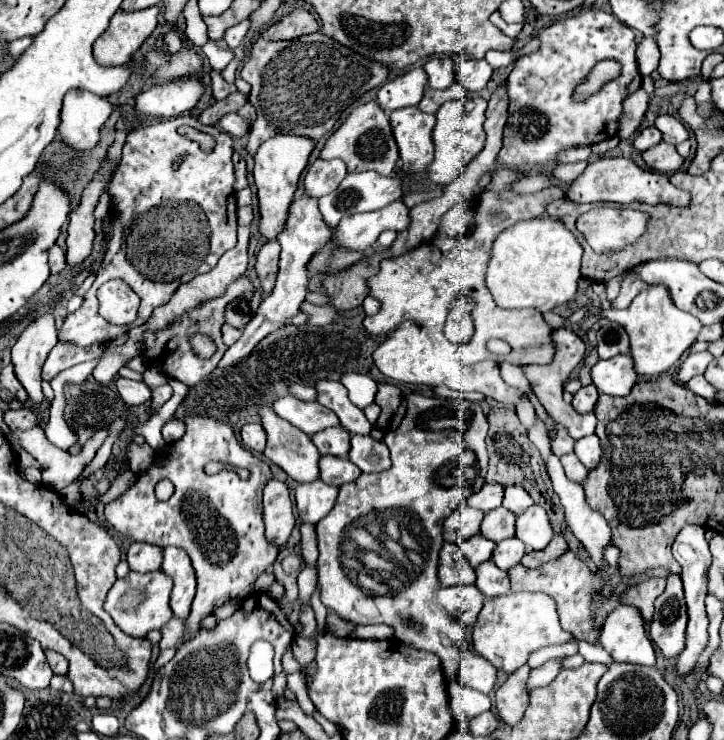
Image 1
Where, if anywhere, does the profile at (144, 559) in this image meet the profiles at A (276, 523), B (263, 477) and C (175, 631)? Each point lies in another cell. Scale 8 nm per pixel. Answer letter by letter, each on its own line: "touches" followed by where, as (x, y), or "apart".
A: apart
B: touches (149, 543)
C: apart

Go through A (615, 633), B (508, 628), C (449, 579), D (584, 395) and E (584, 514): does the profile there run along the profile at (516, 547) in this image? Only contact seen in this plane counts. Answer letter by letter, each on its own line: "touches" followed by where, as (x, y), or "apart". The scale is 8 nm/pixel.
A: apart
B: apart
C: apart
D: apart
E: apart

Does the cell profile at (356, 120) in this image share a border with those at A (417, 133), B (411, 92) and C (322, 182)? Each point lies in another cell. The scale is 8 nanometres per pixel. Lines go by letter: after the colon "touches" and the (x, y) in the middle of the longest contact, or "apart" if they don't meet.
A: touches (394, 138)
B: touches (381, 106)
C: touches (336, 158)

